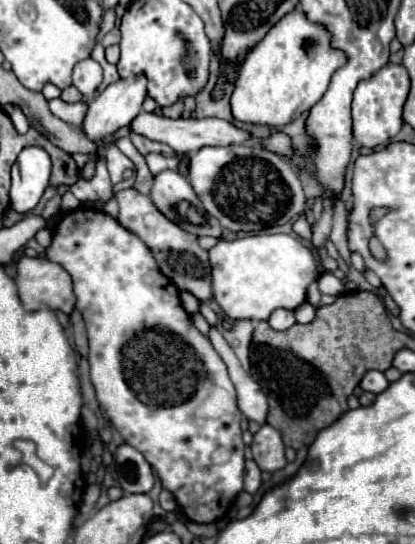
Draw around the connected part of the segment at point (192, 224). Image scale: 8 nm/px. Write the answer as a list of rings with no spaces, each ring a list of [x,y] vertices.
[[[162,171],[154,177],[154,187],[150,193],[154,205],[178,227],[194,235],[220,237],[220,223],[206,213],[200,199],[196,197],[188,179],[176,171]]]

